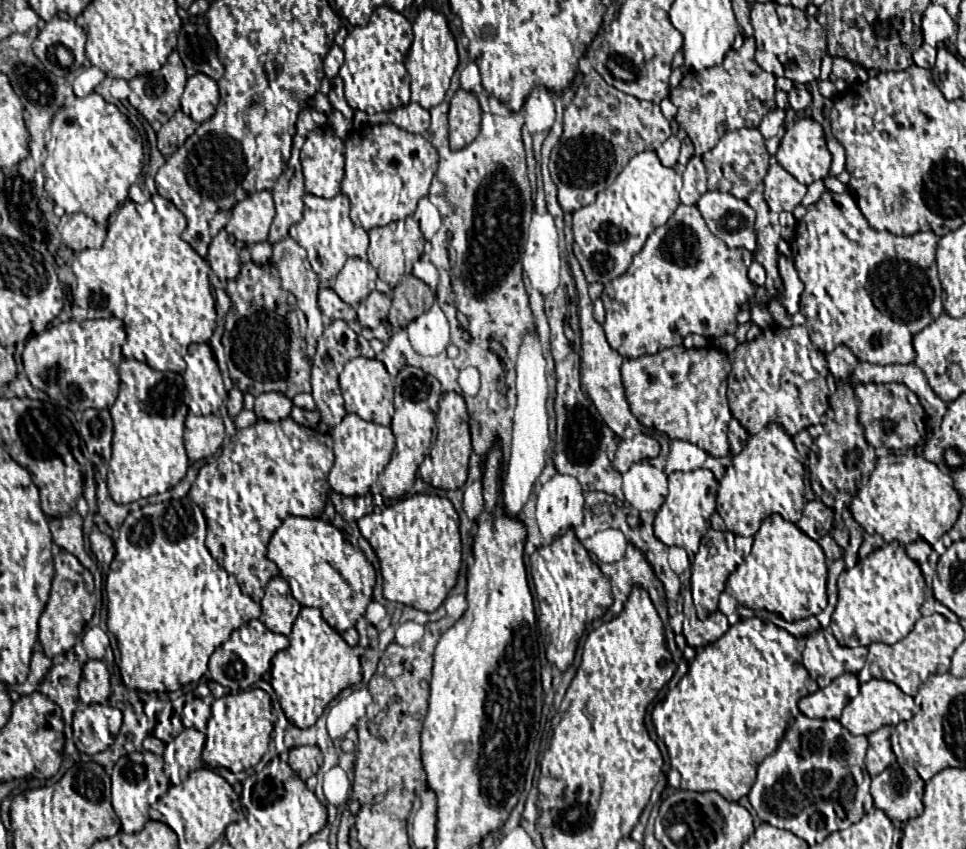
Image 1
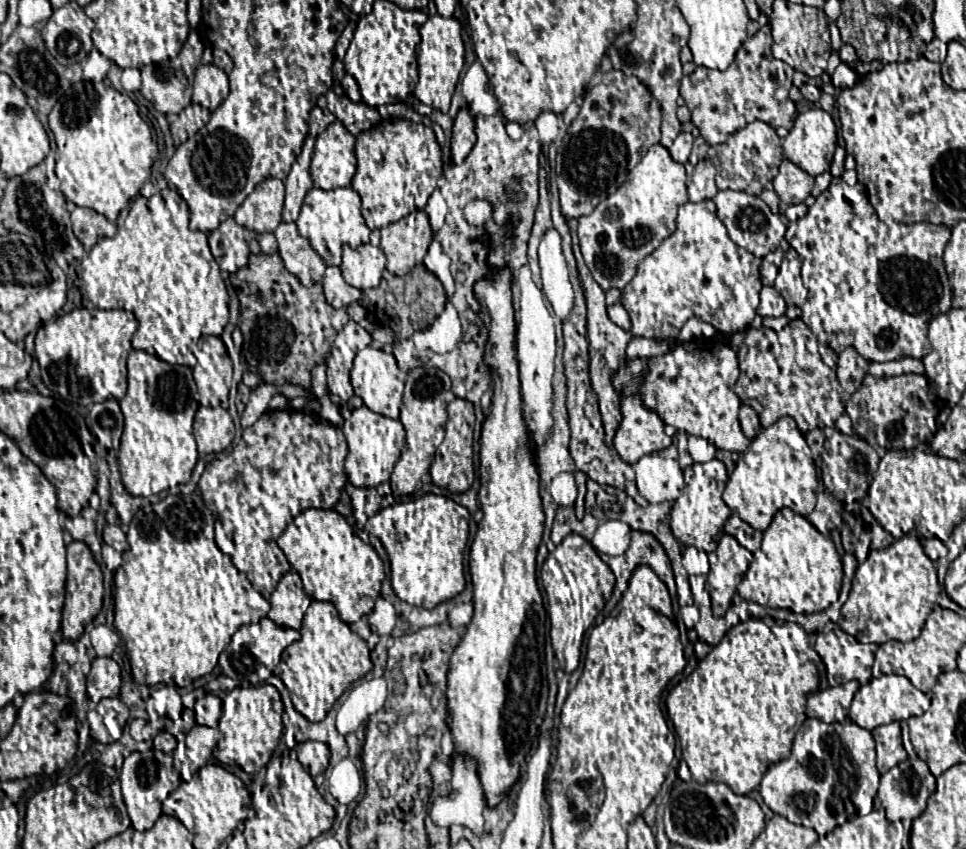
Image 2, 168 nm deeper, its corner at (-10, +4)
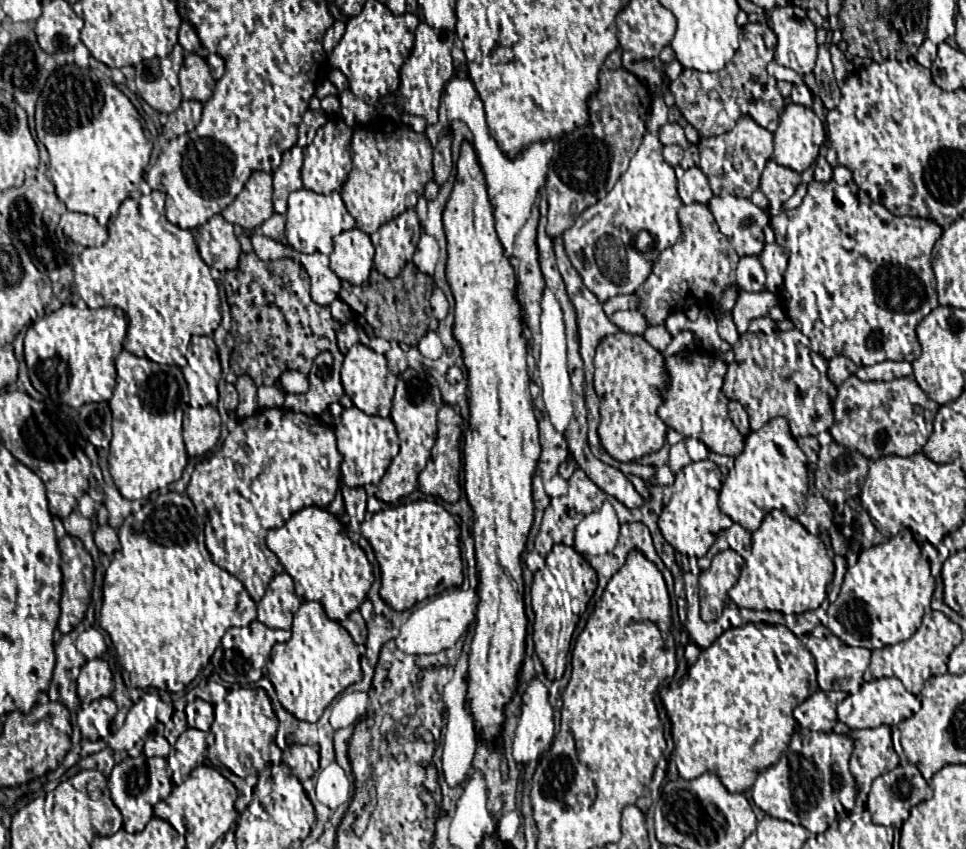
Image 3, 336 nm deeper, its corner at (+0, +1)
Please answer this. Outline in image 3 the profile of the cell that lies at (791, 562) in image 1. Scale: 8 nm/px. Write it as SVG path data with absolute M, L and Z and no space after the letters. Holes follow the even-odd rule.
M772 510L764 516L762 526L752 534L750 558L745 560L738 582L728 596L740 608L778 610L784 614L800 614L816 610L827 598L827 586L834 576L834 564L826 546L818 536L812 536L798 520L782 510Z

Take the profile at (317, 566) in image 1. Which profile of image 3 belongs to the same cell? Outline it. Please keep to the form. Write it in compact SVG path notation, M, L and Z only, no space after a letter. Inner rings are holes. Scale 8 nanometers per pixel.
M316 506L302 508L282 528L270 530L266 542L292 576L297 596L304 601L320 602L328 618L342 622L366 600L374 582L372 566L364 550L346 536L344 526L328 510Z

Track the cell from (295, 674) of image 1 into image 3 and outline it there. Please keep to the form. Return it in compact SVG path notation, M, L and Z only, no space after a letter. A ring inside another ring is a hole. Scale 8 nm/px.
M302 602L294 614L292 638L284 644L274 644L271 650L267 677L276 688L280 704L290 714L304 722L316 722L342 690L362 680L360 654L348 630L330 620L320 602Z

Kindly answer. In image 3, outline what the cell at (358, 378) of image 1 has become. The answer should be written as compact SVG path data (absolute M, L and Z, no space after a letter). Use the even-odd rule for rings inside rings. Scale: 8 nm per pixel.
M354 344L350 348L350 352L344 358L344 366L342 366L342 386L344 392L352 398L354 406L360 408L366 414L374 414L374 416L390 416L390 408L392 408L392 396L394 396L394 386L388 388L388 366L386 366L386 356L374 352L372 348L364 346L364 344Z

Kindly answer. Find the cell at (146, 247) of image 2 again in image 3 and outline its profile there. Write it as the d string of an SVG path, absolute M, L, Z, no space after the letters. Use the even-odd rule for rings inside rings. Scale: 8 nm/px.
M142 177L138 190L122 202L116 220L108 226L108 240L100 248L86 248L80 254L80 262L74 268L74 292L82 296L88 308L116 306L128 316L128 329L124 349L136 356L146 356L152 362L162 365L184 367L187 360L184 350L188 349L192 334L208 336L220 326L220 296L210 268L198 254L194 236L188 229L182 229L167 220L165 215L165 194L152 190Z

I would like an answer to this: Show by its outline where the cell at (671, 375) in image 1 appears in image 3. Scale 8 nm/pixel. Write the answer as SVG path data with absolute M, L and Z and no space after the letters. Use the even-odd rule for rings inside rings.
M680 352L666 358L668 388L664 390L664 404L658 408L662 422L686 438L702 440L712 452L738 456L744 448L744 436L738 432L728 416L728 398L722 392L722 382L726 374L726 362L716 354L704 352Z

